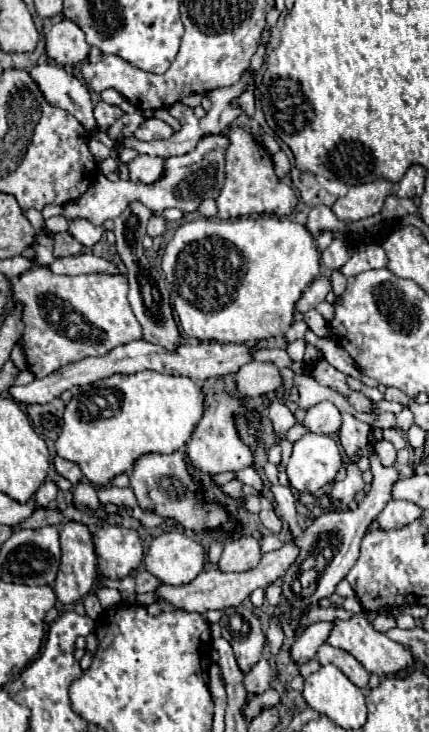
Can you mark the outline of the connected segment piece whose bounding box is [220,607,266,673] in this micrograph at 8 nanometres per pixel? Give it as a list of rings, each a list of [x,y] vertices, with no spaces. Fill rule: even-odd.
[[[230,607],[224,611],[220,627],[222,627],[222,637],[234,649],[236,663],[238,663],[240,671],[248,673],[262,659],[262,647],[266,641],[258,617],[244,607]],[[234,615],[242,617],[242,629],[232,629],[230,619]]]

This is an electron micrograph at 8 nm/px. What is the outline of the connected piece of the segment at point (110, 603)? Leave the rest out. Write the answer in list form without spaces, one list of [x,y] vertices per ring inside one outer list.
[[[109,588],[98,589],[96,595],[104,609],[113,609],[115,605],[117,607],[122,599],[118,590]]]

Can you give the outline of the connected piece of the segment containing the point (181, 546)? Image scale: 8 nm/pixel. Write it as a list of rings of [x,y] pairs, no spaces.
[[[170,531],[152,539],[144,555],[144,569],[160,583],[186,585],[204,569],[204,549],[184,531]]]

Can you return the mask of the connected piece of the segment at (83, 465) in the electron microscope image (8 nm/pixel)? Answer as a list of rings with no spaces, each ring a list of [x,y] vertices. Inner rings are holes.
[[[140,371],[134,375],[112,375],[110,379],[106,379],[106,385],[98,385],[98,387],[106,387],[108,391],[116,393],[120,397],[120,409],[114,411],[110,417],[92,415],[92,411],[88,407],[90,395],[86,395],[84,391],[78,391],[72,397],[72,401],[66,405],[64,427],[56,439],[56,453],[62,459],[76,463],[82,469],[84,477],[96,487],[108,485],[120,473],[130,473],[132,463],[136,463],[136,459],[140,459],[140,455],[146,455],[146,453],[168,455],[168,453],[182,449],[186,445],[186,441],[190,439],[190,435],[204,411],[204,407],[202,407],[204,395],[202,395],[200,387],[188,377],[162,375],[156,371]]]

